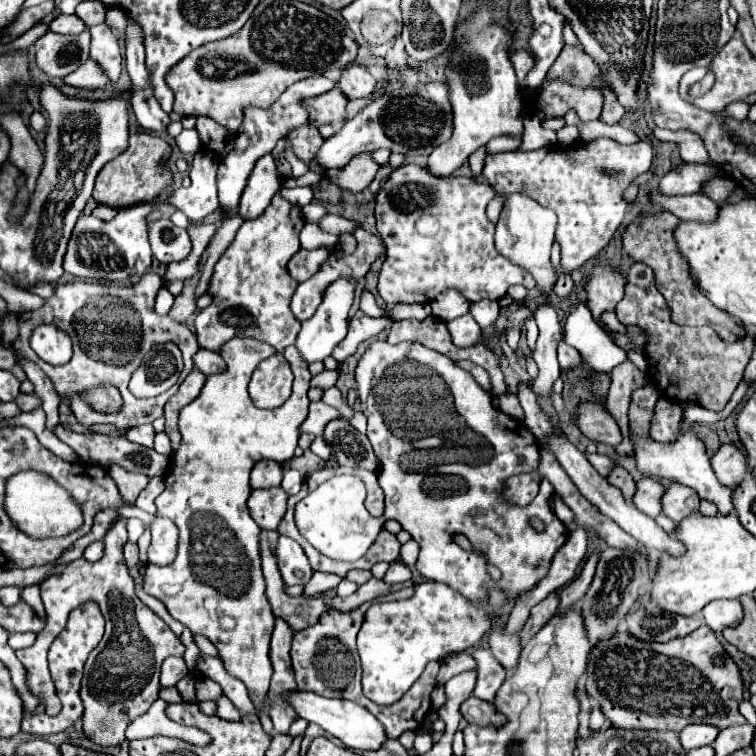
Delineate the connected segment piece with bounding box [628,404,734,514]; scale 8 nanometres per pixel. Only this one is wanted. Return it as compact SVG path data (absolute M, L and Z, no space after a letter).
M630 404L628 416L630 416L630 422L632 422L632 432L636 434L636 438L634 438L634 442L636 442L634 458L636 458L636 464L638 464L640 472L644 472L648 476L654 476L654 478L664 478L664 480L670 480L670 482L690 486L692 490L696 490L696 494L702 500L714 502L718 506L720 514L732 514L734 512L732 490L718 482L718 478L714 476L714 472L710 468L710 460L706 456L704 444L690 430L682 432L682 436L678 438L676 444L658 444L658 442L652 442L650 434L648 434L652 412Z

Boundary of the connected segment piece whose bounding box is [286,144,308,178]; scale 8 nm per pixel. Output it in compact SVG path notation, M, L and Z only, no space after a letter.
M288 144L288 148L286 148L286 160L288 160L290 166L292 166L292 178L300 178L302 174L308 172L308 164L306 164L306 162L300 162L300 158L294 156L290 144Z

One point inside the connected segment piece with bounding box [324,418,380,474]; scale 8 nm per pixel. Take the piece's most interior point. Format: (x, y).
(349, 448)

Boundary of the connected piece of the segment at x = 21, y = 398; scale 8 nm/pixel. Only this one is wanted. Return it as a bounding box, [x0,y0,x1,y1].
[14,394,40,412]

